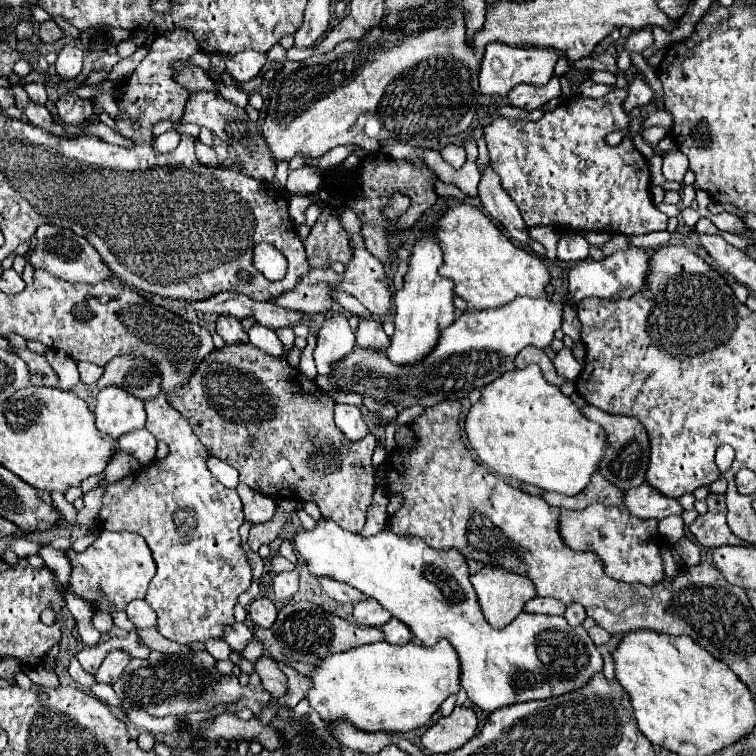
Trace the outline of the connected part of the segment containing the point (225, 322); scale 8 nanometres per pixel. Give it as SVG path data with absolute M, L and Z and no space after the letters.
M223 314L223 316L217 318L217 334L219 334L227 344L235 344L237 340L249 342L247 334L243 332L241 322L239 322L235 316L229 316L229 314Z

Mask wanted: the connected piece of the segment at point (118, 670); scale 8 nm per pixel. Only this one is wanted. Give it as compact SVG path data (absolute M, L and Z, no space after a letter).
M111 650L111 652L105 656L103 664L99 666L99 670L97 670L97 674L95 674L97 682L113 684L113 682L123 674L123 670L127 668L129 660L131 660L131 654L129 654L129 652L125 652L125 650Z

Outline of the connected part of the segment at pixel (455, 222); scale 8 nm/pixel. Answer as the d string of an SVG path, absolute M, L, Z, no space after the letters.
M457 204L449 208L439 218L437 226L439 246L443 250L443 266L439 268L439 274L453 280L453 292L471 308L499 308L517 296L545 296L543 288L549 282L547 266L537 256L511 244L489 216L475 206Z

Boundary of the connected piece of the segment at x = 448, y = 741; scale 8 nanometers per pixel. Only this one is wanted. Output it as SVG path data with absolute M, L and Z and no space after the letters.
M459 708L447 716L439 718L433 726L429 726L421 734L421 746L429 754L443 754L449 750L455 750L463 746L467 740L471 740L477 732L477 716L471 708Z

